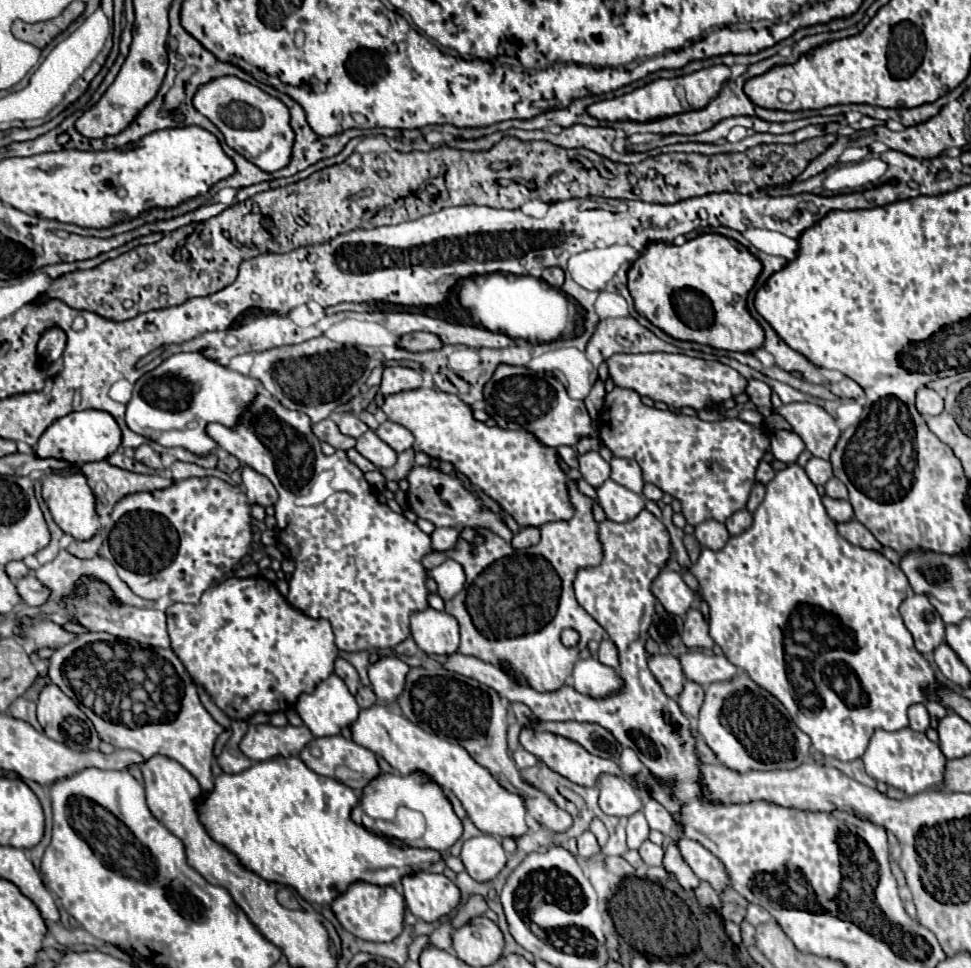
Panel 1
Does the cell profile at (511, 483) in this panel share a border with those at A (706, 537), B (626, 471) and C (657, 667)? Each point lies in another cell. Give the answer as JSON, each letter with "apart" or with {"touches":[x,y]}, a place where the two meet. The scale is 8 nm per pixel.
{"A":"apart","B":"apart","C":"apart"}

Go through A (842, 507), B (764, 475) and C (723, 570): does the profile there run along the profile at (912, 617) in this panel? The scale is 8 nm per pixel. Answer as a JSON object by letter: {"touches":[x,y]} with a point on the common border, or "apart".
{"A":"apart","B":"apart","C":{"touches":[906,626]}}

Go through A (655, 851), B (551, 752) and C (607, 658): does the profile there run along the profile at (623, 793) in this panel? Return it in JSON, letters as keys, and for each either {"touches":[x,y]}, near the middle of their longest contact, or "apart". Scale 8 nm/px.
{"A":"apart","B":{"touches":[605,773]},"C":"apart"}

